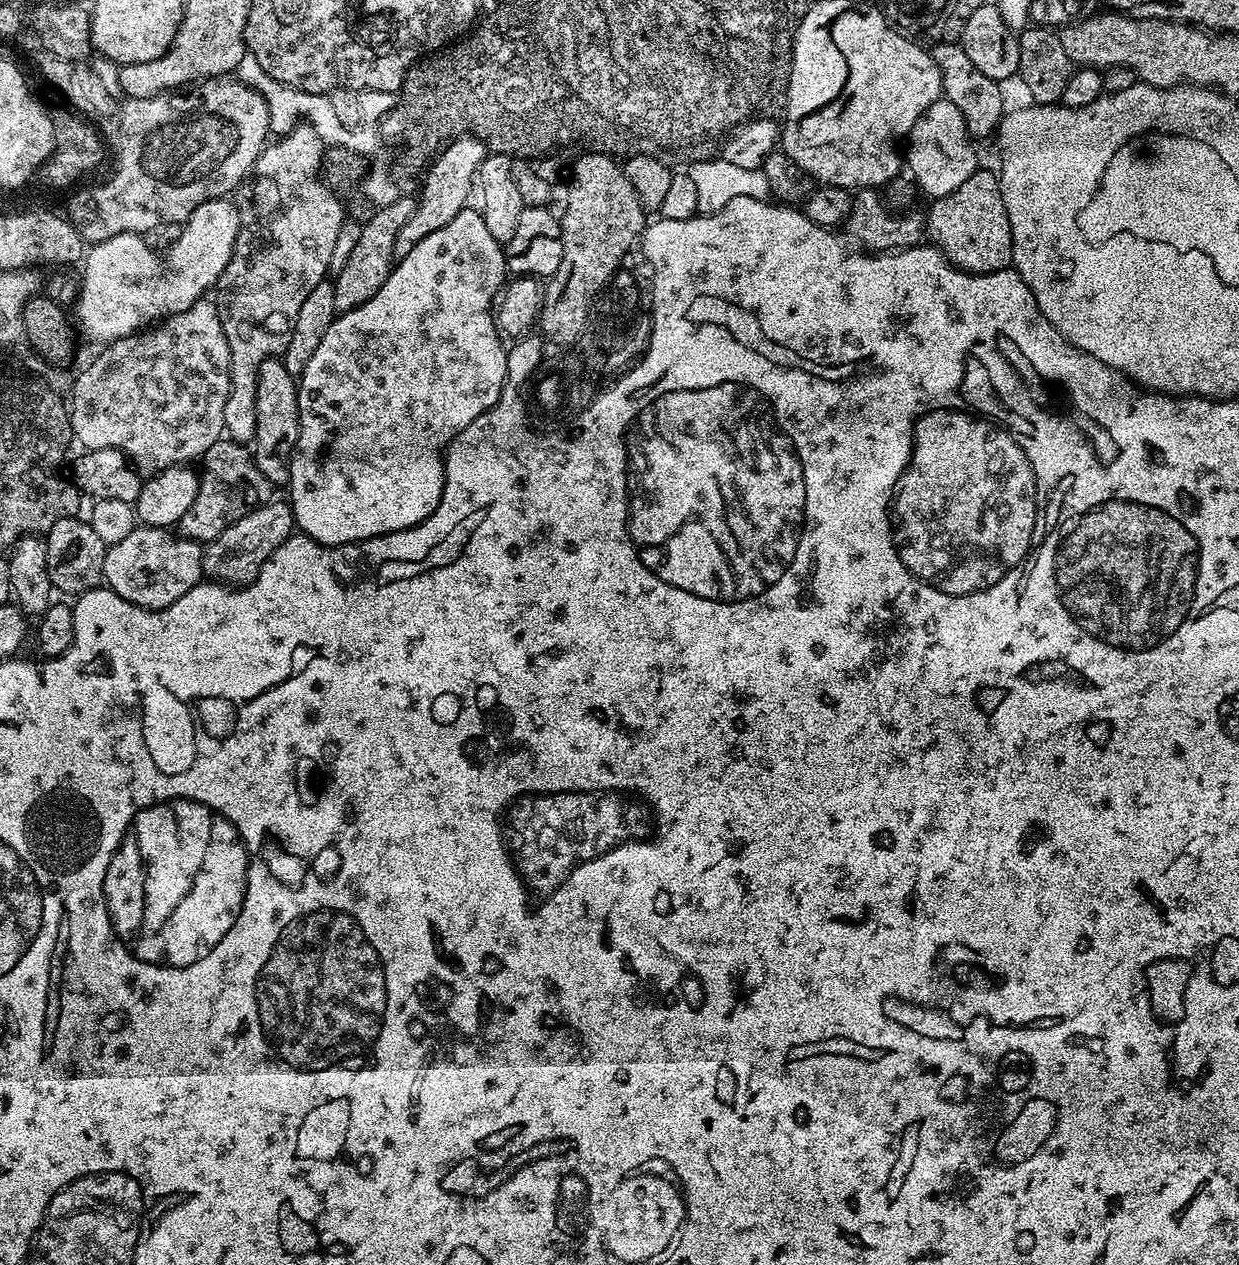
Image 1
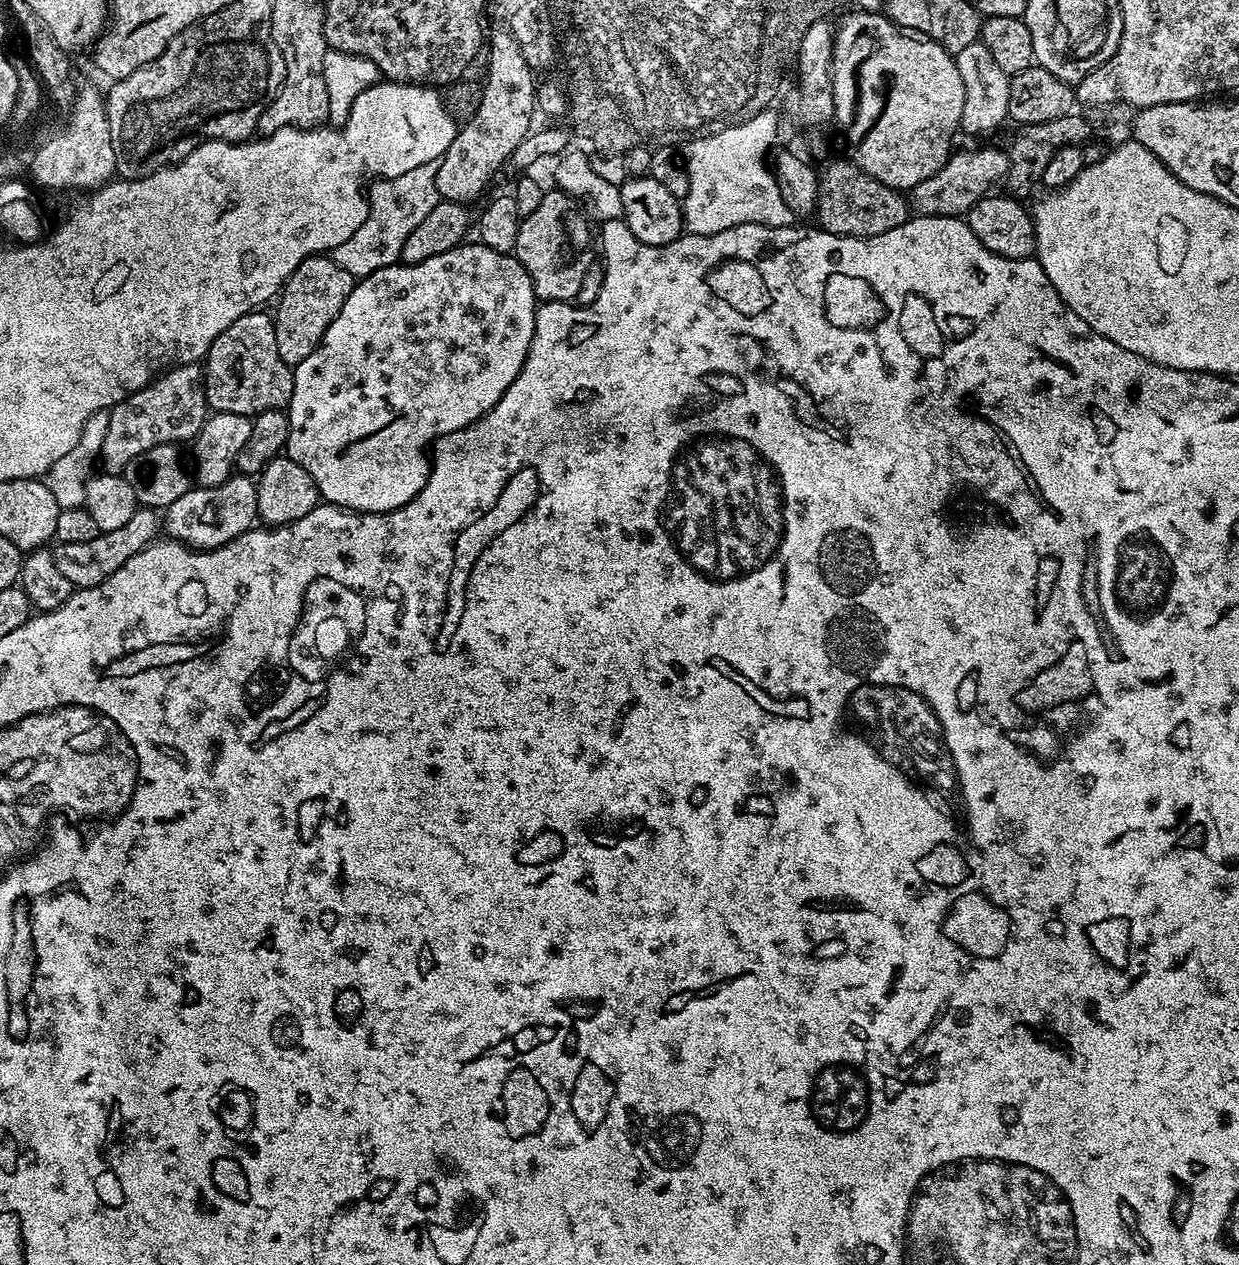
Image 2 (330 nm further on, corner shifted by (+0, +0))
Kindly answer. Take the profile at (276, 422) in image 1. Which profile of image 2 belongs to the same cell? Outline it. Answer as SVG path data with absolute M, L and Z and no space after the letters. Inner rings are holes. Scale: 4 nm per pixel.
M264 310L247 312L238 318L238 322L231 324L225 332L218 334L210 346L206 359L202 364L204 374L204 393L208 399L208 407L212 412L229 412L242 414L249 418L258 412L266 410L287 409L294 394L293 365L282 362L282 354L278 354L278 338L274 338L276 321Z

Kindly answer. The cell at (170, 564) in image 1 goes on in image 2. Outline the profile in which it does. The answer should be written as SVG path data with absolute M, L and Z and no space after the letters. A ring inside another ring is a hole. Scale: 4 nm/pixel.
M233 474L225 484L220 484L217 488L200 488L198 494L200 497L197 498L192 513L184 520L185 528L180 528L181 505L172 504L166 509L162 528L171 539L187 544L193 550L221 548L257 523L256 485L247 475Z

